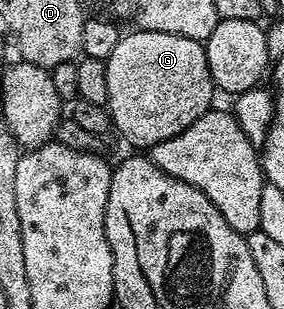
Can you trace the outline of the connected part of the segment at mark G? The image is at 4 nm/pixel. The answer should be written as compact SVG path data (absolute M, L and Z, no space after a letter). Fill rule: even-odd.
M138 28L124 33L120 37L117 48L107 59L107 75L109 76L109 96L106 109L111 110L111 122L119 129L119 134L127 142L135 146L150 148L161 144L161 140L169 140L193 120L197 120L206 110L212 109L217 89L210 76L209 61L206 59L204 43L189 40L185 36L177 36L169 32L153 32Z

